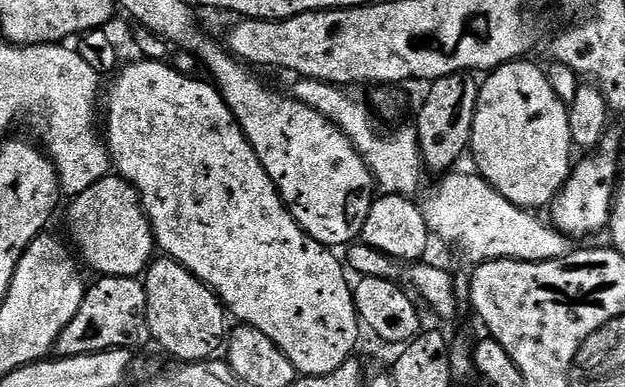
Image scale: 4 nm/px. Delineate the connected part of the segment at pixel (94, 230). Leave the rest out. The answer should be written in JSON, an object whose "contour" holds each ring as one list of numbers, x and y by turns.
{"contour":[[118,176,97,180,93,188,74,195,67,210,67,222,71,225,70,241,82,261,96,270,96,275,108,278,133,278,146,271,156,253,155,236,151,233,151,222,143,211,143,203,134,186]]}

